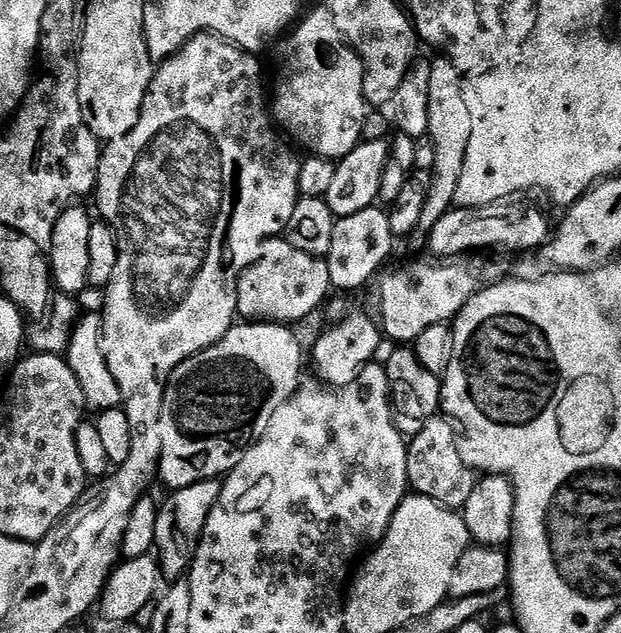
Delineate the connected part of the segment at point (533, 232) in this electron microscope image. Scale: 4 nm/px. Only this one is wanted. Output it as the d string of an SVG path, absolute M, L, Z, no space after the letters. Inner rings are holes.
M452 207L449 212L442 214L434 226L434 230L427 233L428 248L436 258L451 258L465 254L479 253L479 248L493 248L496 252L520 252L516 254L528 254L533 250L541 248L550 239L550 224L548 220L536 208L508 208L505 212L492 212L496 210L481 210L479 208Z

